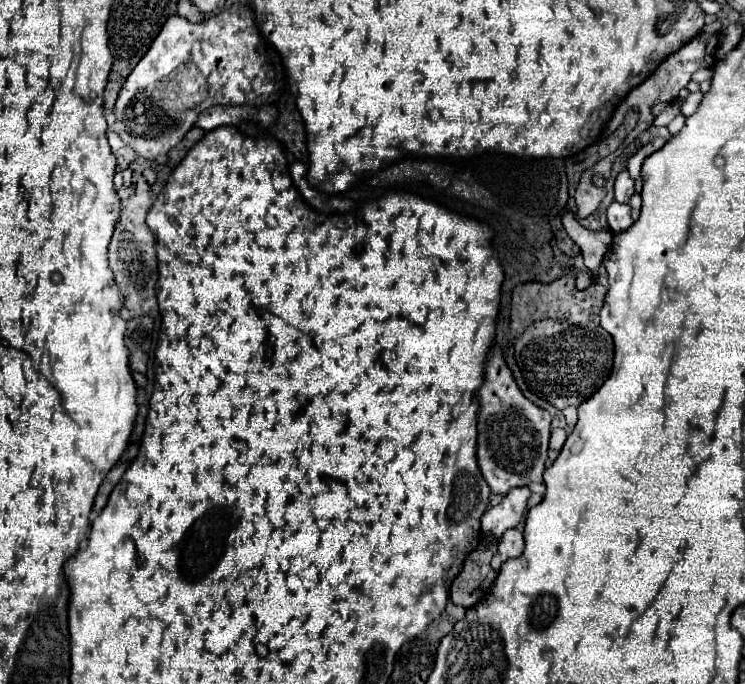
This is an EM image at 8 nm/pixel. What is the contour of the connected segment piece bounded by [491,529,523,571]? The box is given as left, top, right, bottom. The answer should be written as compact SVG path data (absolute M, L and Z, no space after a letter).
M509 529L503 533L503 537L499 541L497 553L491 559L491 567L495 571L499 571L503 561L507 561L511 557L519 557L521 553L523 553L523 533L519 529Z

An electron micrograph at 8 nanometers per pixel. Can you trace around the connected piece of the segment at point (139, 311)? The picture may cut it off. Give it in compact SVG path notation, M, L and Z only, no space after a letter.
M133 173L131 185L117 189L115 193L121 199L121 217L115 225L115 233L109 243L109 267L123 295L123 309L119 315L121 319L133 319L139 315L159 315L157 295L155 295L155 287L157 287L155 237L145 223L145 217L153 207L157 195L151 191L151 185L145 181L141 173Z

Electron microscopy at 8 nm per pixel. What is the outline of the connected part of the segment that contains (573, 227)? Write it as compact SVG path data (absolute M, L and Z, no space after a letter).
M563 213L563 227L567 235L579 245L581 255L585 259L585 265L589 271L597 271L599 265L603 263L603 255L609 251L611 245L611 231L601 229L601 231L589 231L579 221L573 217L573 213Z

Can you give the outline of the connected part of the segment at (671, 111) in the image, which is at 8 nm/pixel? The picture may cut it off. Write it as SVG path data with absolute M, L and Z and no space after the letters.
M677 99L677 101L669 103L669 105L657 115L657 119L653 121L653 125L657 125L657 127L659 127L659 125L667 125L667 123L669 123L673 117L677 117L679 113L681 113L681 101Z

